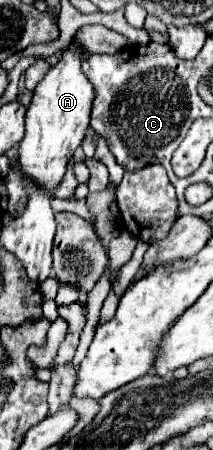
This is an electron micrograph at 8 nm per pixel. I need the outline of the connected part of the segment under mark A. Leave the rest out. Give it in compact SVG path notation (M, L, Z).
M72 42L34 88L32 104L26 112L26 134L18 152L18 164L22 172L46 188L46 192L60 184L68 160L84 140L84 132L90 124L92 98L92 84L82 74L82 46Z

